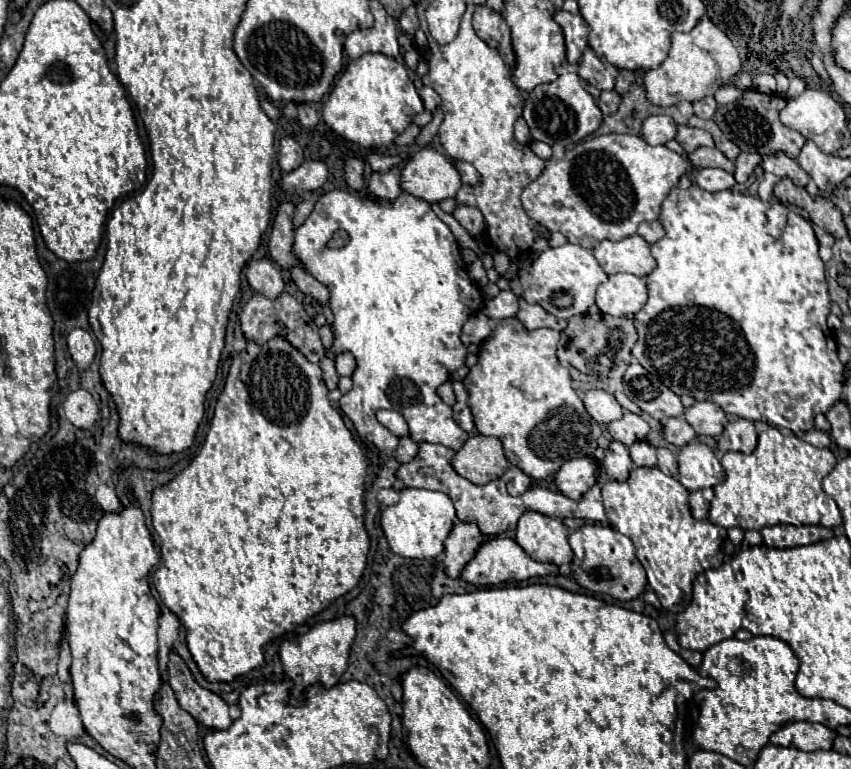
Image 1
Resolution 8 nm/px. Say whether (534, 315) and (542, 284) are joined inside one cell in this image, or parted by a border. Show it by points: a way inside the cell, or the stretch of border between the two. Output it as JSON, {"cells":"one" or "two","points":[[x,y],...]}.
{"cells":"two","points":[[523,299],[529,303],[537,303],[547,313],[558,317],[560,320],[566,320]]}

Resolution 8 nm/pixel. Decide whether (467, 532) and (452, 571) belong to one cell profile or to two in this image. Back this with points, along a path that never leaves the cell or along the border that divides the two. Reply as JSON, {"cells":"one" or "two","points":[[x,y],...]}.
{"cells":"one","points":[[458,540]]}

